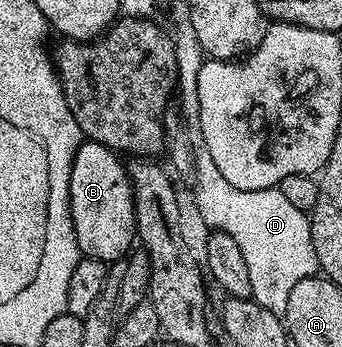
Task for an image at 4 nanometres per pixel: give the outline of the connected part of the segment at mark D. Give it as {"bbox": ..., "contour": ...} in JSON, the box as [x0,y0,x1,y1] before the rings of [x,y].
{"bbox":[195,149,320,317],"contour":[[[203,149],[195,152],[195,177],[196,207],[205,225],[212,231],[230,233],[230,237],[238,241],[242,257],[246,257],[246,266],[250,269],[252,298],[270,309],[270,313],[284,317],[291,289],[303,278],[315,276],[320,266],[314,253],[311,218],[305,211],[286,201],[278,189],[234,189],[234,185],[218,173],[214,157]]]}

